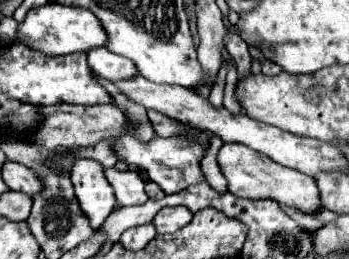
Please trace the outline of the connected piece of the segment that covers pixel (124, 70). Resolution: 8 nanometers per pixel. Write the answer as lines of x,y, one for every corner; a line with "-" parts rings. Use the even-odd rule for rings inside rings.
107,48
87,50
87,64
95,74
99,74
101,78
107,78
107,80
121,80
121,78
139,74
137,66
129,58
117,56
113,52
109,52

